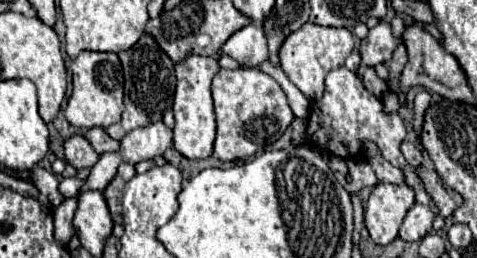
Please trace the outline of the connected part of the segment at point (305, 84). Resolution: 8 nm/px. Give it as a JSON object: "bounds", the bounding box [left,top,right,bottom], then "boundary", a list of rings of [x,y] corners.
{"bounds":[280,22,354,100],"boundary":[[[306,22],[300,30],[292,32],[280,46],[280,66],[288,78],[300,88],[308,100],[318,100],[324,94],[324,78],[330,70],[344,66],[346,56],[354,50],[354,36],[346,28],[318,26]]]}

